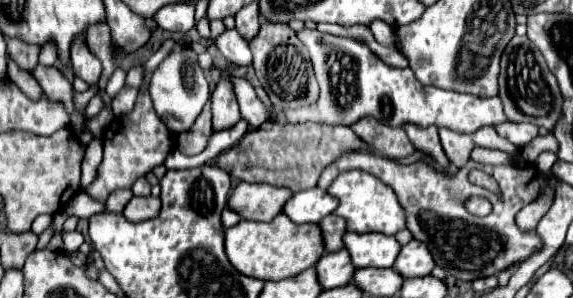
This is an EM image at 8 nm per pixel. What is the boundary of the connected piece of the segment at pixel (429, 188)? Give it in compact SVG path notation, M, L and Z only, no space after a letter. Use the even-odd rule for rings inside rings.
M351 152L341 156L341 160L333 162L333 166L321 174L317 186L327 190L329 184L341 172L355 170L355 168L377 176L379 180L383 180L393 188L401 208L405 210L407 230L413 234L415 240L423 242L429 248L435 264L441 266L447 274L455 276L457 280L473 282L475 278L497 276L499 272L511 266L523 264L531 254L543 248L543 242L535 230L521 232L519 226L515 224L517 212L527 204L531 204L533 200L537 200L537 196L541 194L541 176L535 164L487 166L487 164L469 160L455 176L447 176L447 174L439 174L435 168L431 168L425 162L401 166L379 154ZM471 168L481 168L483 172L489 172L497 180L499 192L489 192L479 186L473 186L467 180L467 174ZM469 196L487 196L493 204L493 212L485 218L469 216L469 212L465 212L465 208L461 206L461 200Z

